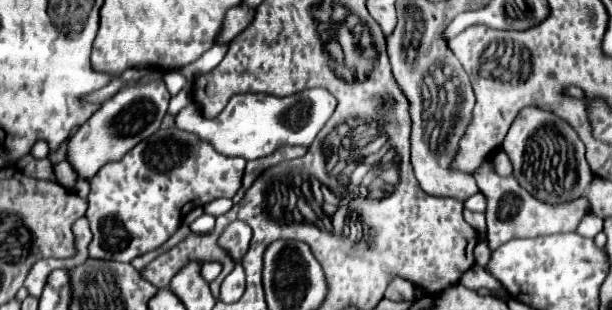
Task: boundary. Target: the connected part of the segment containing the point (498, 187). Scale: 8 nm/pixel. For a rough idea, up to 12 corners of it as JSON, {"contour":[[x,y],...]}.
{"contour":[[485,162],[489,250],[513,238],[575,232],[585,198],[549,208]]}

